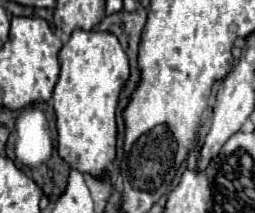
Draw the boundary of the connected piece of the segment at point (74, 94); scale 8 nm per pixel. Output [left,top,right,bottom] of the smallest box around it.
[53,30,131,178]

